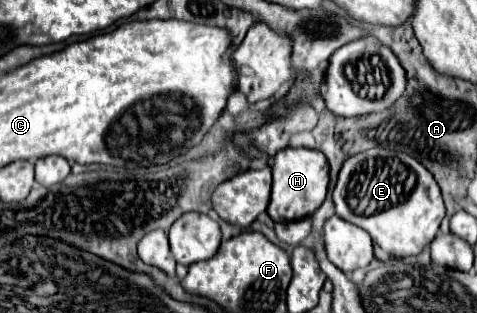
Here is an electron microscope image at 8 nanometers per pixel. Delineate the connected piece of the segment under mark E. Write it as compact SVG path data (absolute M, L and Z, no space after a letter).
M374 147L350 157L340 169L338 183L332 197L334 197L338 217L370 233L374 243L374 255L380 261L388 261L390 257L410 257L422 253L422 249L430 245L438 235L440 221L446 215L442 193L434 175L430 175L430 171L422 167L422 163L418 163L414 157L384 147Z

